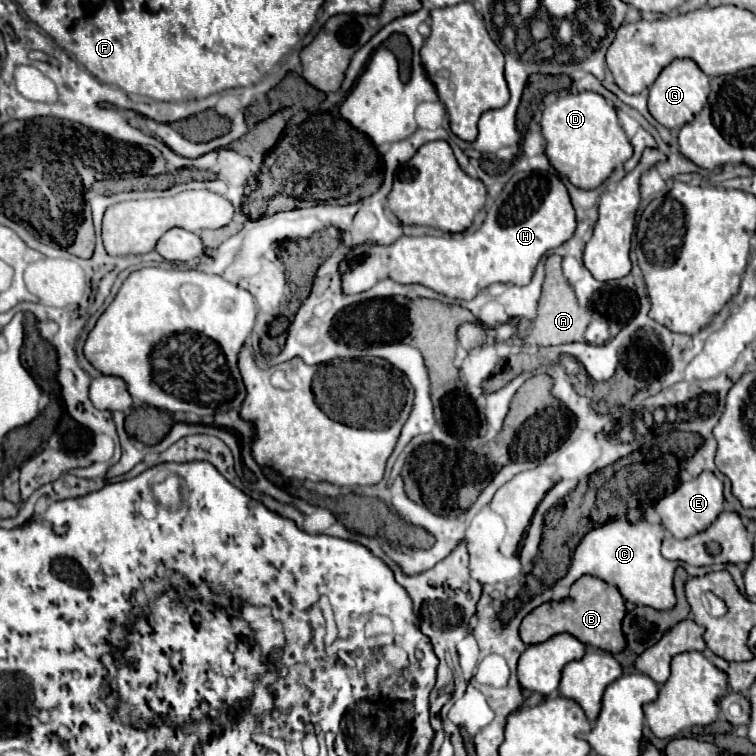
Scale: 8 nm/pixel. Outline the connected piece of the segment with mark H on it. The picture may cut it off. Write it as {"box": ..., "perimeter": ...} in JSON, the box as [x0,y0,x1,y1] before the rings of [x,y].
{"box":[338,170,574,300],"perimeter":[[[554,170],[516,172],[488,208],[484,224],[468,236],[402,236],[390,246],[378,246],[372,242],[354,246],[338,264],[342,292],[360,294],[384,278],[398,284],[422,284],[456,300],[472,300],[482,288],[494,282],[526,286],[540,258],[548,250],[570,240],[574,230],[574,208],[560,176]]]}

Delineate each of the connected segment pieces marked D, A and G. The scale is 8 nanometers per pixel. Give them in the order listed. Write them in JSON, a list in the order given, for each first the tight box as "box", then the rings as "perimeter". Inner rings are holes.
[{"box":[540,92,632,190],"perimeter":[[[578,92],[558,98],[554,104],[544,108],[540,128],[552,168],[582,190],[598,188],[616,164],[626,162],[632,156],[632,144],[618,124],[616,110],[596,92]]]},{"box":[524,254,592,346],"perimeter":[[[556,254],[548,256],[546,258],[546,280],[542,284],[542,296],[538,300],[538,316],[532,322],[532,332],[524,338],[524,344],[560,346],[560,344],[570,344],[570,342],[584,342],[584,332],[590,320],[592,320],[590,312],[578,306],[572,286],[564,280],[564,274],[560,272],[560,256]]]},{"box":[648,60,710,130],"perimeter":[[[674,60],[660,72],[656,82],[650,86],[648,112],[664,128],[678,130],[688,120],[692,120],[692,116],[696,116],[696,112],[700,112],[700,108],[704,108],[704,104],[708,100],[708,92],[710,92],[710,78],[704,76],[704,72],[700,72],[700,68],[696,68],[696,62]]]}]

